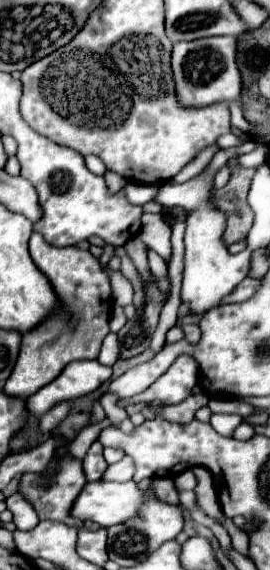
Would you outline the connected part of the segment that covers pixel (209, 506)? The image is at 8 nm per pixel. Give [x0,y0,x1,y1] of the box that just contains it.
[191,468,225,525]

